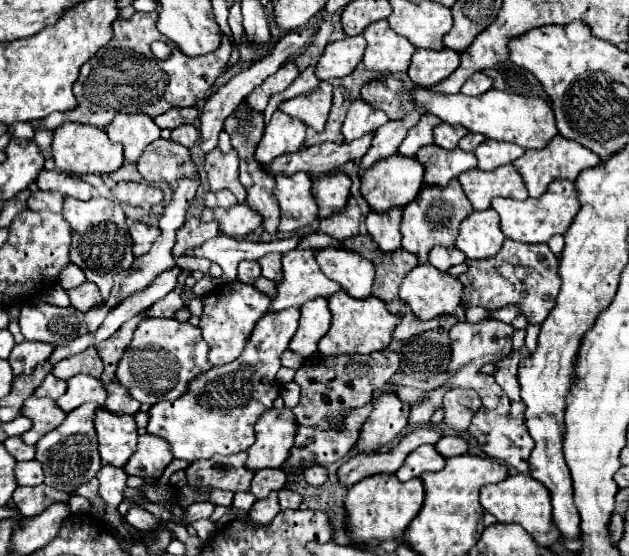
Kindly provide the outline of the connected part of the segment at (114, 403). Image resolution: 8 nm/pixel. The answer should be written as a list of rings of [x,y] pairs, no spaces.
[[[113,379],[111,383],[105,383],[103,387],[105,387],[105,391],[107,391],[105,409],[109,409],[109,411],[113,411],[113,413],[119,413],[119,415],[121,415],[121,413],[131,413],[131,415],[135,415],[135,413],[139,411],[139,405],[141,405],[141,403],[137,403],[137,399],[131,397],[129,389],[123,387],[117,379]]]

